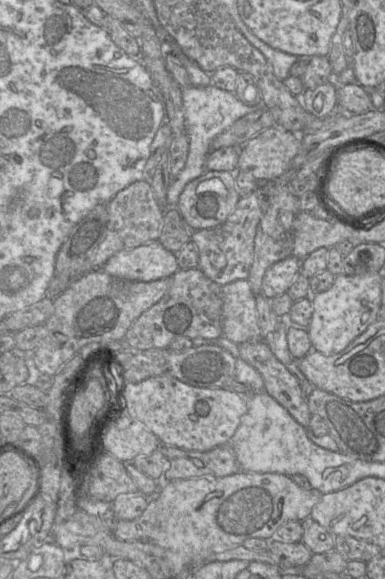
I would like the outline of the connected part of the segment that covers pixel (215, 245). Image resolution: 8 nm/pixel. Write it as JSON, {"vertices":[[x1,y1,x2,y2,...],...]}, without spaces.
{"vertices":[[262,183,250,194,240,197,233,212,220,225,195,230,191,241,198,250,198,268,212,281,223,286,240,279,248,279,254,255,254,239,258,224,266,210]]}

